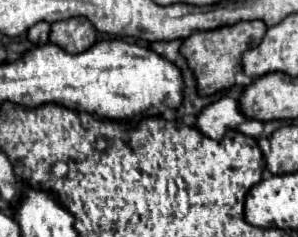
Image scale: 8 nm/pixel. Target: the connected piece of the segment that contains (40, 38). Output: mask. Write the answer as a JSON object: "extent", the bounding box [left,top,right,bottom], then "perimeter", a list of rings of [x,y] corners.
{"extent":[29,22,51,46],"perimeter":[[[37,22],[37,24],[29,30],[29,40],[31,40],[33,44],[37,44],[37,46],[49,42],[49,28],[51,28],[49,22]]]}

